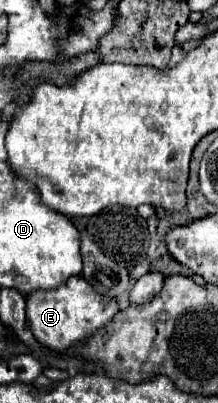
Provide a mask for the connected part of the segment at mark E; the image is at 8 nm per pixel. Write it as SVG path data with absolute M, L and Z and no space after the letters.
M70 276L70 280L58 288L26 294L28 328L42 346L56 352L64 352L66 348L72 348L74 344L86 340L92 332L104 328L116 312L118 312L116 300L94 292L82 276Z

